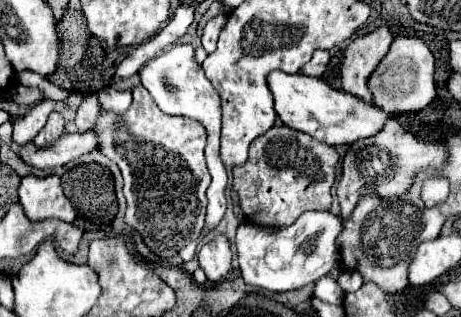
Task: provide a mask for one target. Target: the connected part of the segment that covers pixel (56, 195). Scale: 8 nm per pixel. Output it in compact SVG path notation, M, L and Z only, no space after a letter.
M26 176L18 188L20 204L30 220L58 218L64 222L76 220L76 210L72 202L64 196L58 176Z

